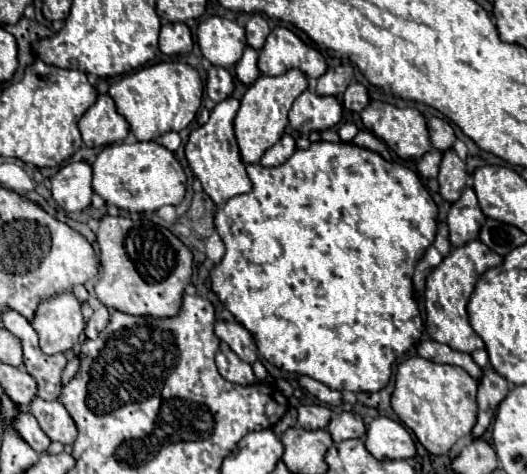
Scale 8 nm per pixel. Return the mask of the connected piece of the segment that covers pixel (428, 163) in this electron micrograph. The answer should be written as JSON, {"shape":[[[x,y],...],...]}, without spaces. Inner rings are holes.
{"shape":[[[432,149],[430,153],[426,153],[426,157],[422,157],[422,159],[418,161],[418,173],[420,173],[424,179],[436,177],[436,175],[438,175],[440,159],[442,159],[442,153],[436,151],[436,149]]]}

